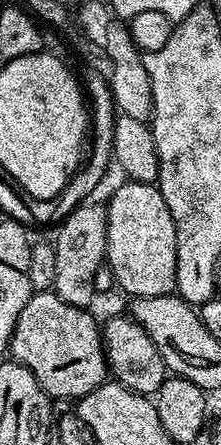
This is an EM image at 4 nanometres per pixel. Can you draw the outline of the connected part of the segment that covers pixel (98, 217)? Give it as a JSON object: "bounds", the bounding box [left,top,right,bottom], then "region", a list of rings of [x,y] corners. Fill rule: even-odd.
{"bounds":[51,200,107,308],"region":[[[93,200],[77,206],[56,227],[57,238],[53,242],[55,252],[55,280],[51,287],[52,293],[60,296],[67,304],[82,308],[92,307],[97,289],[93,281],[95,272],[100,266],[106,265],[105,249],[107,248],[107,216],[105,206],[96,206]]]}

